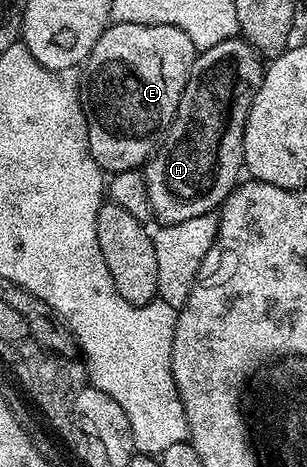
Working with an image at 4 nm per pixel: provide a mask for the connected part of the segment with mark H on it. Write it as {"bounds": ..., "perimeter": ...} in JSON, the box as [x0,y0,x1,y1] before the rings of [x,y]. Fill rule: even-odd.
{"bounds":[142,37,262,225],"perimeter":[[[243,37],[235,39],[227,39],[218,45],[214,45],[210,49],[200,51],[196,56],[192,72],[188,78],[186,89],[180,98],[180,104],[176,110],[176,116],[172,122],[172,128],[164,136],[164,142],[160,144],[155,155],[144,164],[142,170],[144,173],[144,180],[146,181],[146,193],[150,197],[150,205],[152,206],[152,214],[161,224],[167,225],[170,223],[181,223],[182,221],[190,221],[190,217],[202,217],[203,215],[211,215],[224,203],[229,195],[236,190],[238,180],[242,175],[242,168],[244,167],[244,134],[246,133],[246,117],[250,113],[250,105],[252,104],[252,96],[256,94],[258,85],[260,84],[260,77],[262,74],[261,56],[258,54],[256,48],[251,47]]]}

